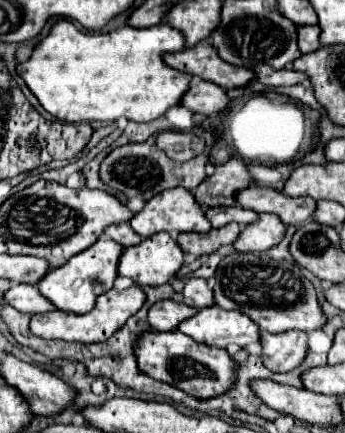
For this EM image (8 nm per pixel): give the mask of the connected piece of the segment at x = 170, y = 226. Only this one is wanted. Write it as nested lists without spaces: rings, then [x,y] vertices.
[[[171,188],[165,190],[163,194],[157,194],[155,198],[151,198],[145,208],[141,212],[137,212],[133,216],[133,220],[129,222],[131,228],[141,236],[141,238],[149,238],[157,232],[209,232],[211,230],[211,222],[205,216],[205,210],[197,204],[197,200],[193,198],[193,194],[185,188]]]

